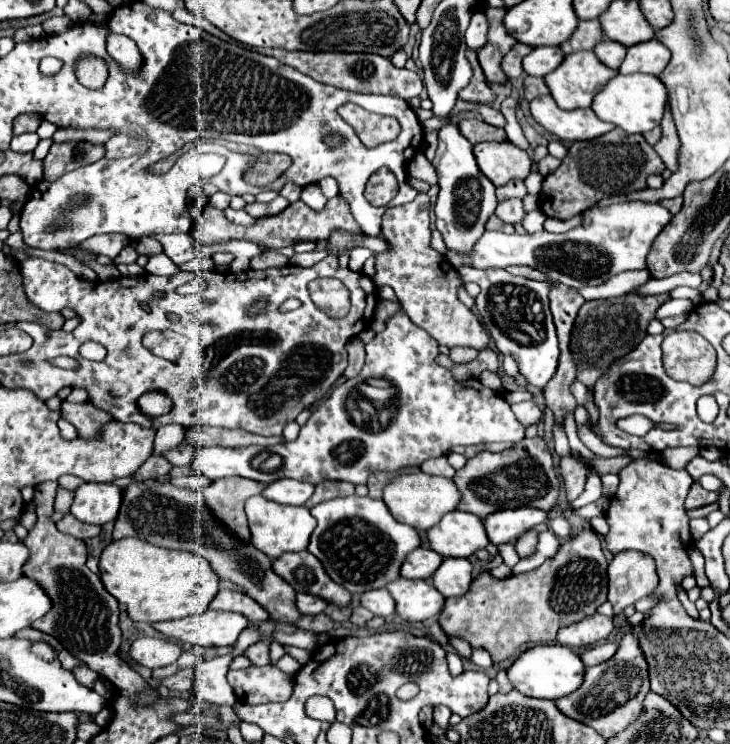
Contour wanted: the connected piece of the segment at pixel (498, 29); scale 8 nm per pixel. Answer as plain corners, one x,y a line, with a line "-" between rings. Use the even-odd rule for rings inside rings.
487,7
485,15
487,15
487,23
489,23
489,33
487,33
487,43
477,51
477,57
479,57
479,63
481,63
481,69
487,77
487,81
503,85
507,81
507,77
501,71
499,63
501,63
503,55
515,45
515,41
513,41
513,37
509,37
509,33
505,33
505,27
503,27
505,9

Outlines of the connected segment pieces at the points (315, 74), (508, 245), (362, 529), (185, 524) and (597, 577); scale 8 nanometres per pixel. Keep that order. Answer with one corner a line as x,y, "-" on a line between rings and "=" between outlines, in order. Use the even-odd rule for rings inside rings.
247,47
252,51
273,55
281,63
295,67
297,71
313,77
319,83
329,83
333,87
341,87
347,91
357,93
377,93
377,95
393,95
399,99
413,99
419,97
423,89
423,81
415,71
409,69
397,69
387,57
371,55
371,53
339,53
339,51
319,51
319,53
307,53
307,51
283,51
275,47
=
627,201
627,203
615,203
607,207
589,207
583,213
583,225
573,227
567,233
513,233
507,235
503,231
485,231
481,239
473,245
471,253
462,256
452,250
447,251
445,259
452,267
468,266
475,269
489,269
489,267
509,267
509,265
529,265
539,269
547,275
547,279
555,283
563,283
567,287
581,287
581,285
603,285
607,279
621,271
633,271
633,269
647,269
647,255
651,251
651,245
655,237
661,233
661,229
669,223
671,213
661,207
659,203
645,203
645,201
=
343,497
319,503
311,509
317,527
311,535
307,551
313,553
325,567
327,575
351,593
379,589
399,577
399,567
409,551
419,547
421,539
409,525
397,523
381,499
=
149,479
145,483
131,483
123,489
123,501
115,519
113,539
137,537
157,547
193,551
209,561
213,571
221,579
229,579
241,585
249,597
253,597
275,623
297,625
305,615
295,605
295,591
271,569
271,559
259,553
251,543
231,537
205,509
201,495
189,489
179,489
171,483
159,483
-
189,531
189,533
187,533
=
581,529
571,535
567,543
559,547
555,557
547,559
541,567
529,573
511,575
507,579
493,579
489,573
479,575
469,591
461,597
445,599
445,609
441,613
441,627
447,635
463,637
471,643
471,647
487,649
493,657
493,663
499,663
511,655
515,655
523,645
545,645
555,643
557,629
581,621
587,615
593,615
601,603
607,599
607,561
601,549
599,535
593,529

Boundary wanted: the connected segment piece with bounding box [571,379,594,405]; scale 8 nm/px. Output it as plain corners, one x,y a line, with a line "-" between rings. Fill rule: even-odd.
577,379
571,383
571,393
573,393
573,397
575,397
579,405
587,401
594,402
593,394
590,394
587,389
585,389
585,385
583,385
581,381
577,381

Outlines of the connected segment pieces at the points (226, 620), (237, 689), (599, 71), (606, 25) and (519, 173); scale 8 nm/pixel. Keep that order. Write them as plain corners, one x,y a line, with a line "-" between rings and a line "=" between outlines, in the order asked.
207,609
201,615
153,623
153,629
161,631
165,637
201,647
231,647
247,625
249,621
237,613
=
275,665
249,667
241,671
229,671
227,681
233,687
235,697
241,703
269,703
287,701
293,691
293,677
279,671
=
577,51
565,55
563,63
545,77
545,83
561,109
579,109
589,107
595,93
599,93
613,75
617,75
617,71
601,65
593,51
=
613,1
599,17
605,37
631,47
655,37
655,29
645,21
637,1
=
481,141
473,145
473,155
481,173
495,185
505,185
509,179
525,179
531,171
531,159
525,151
509,141

